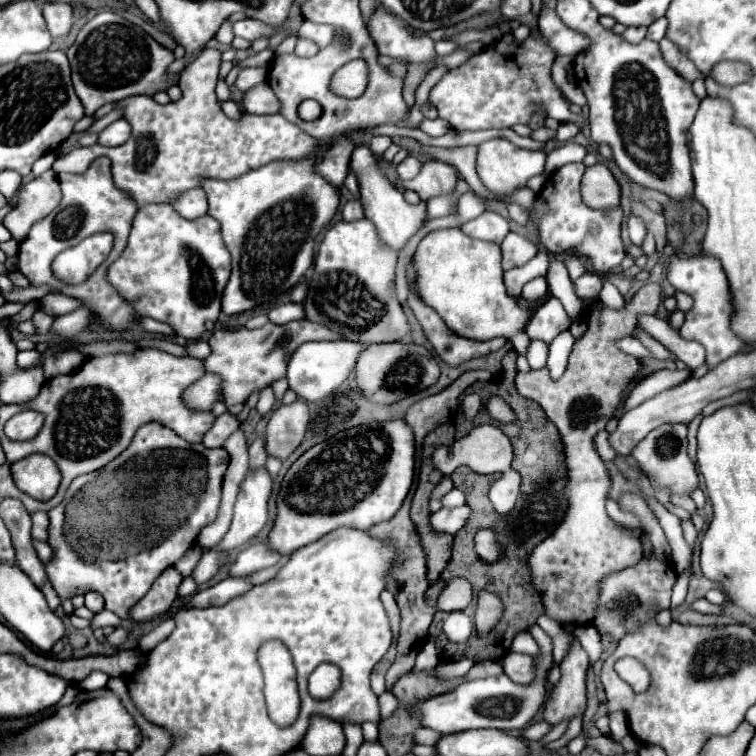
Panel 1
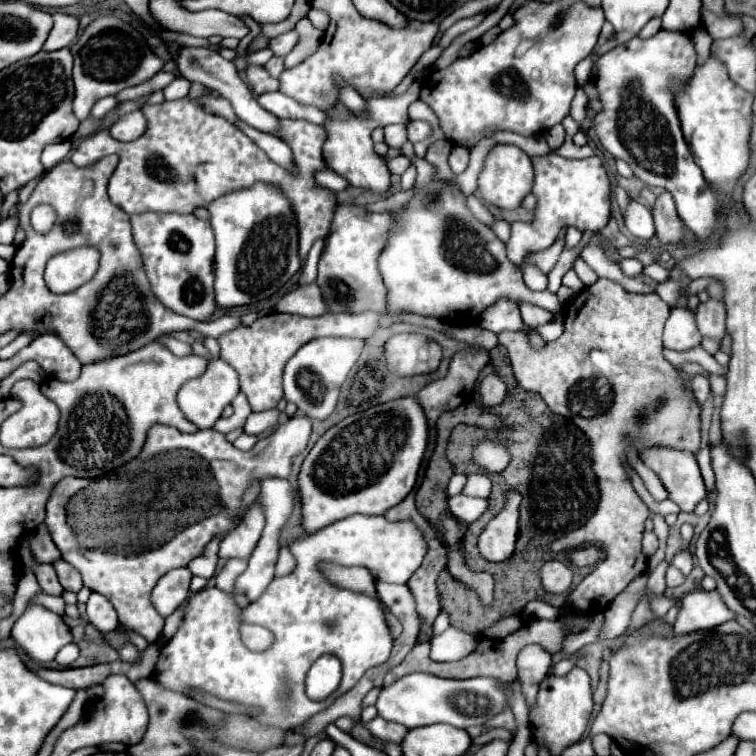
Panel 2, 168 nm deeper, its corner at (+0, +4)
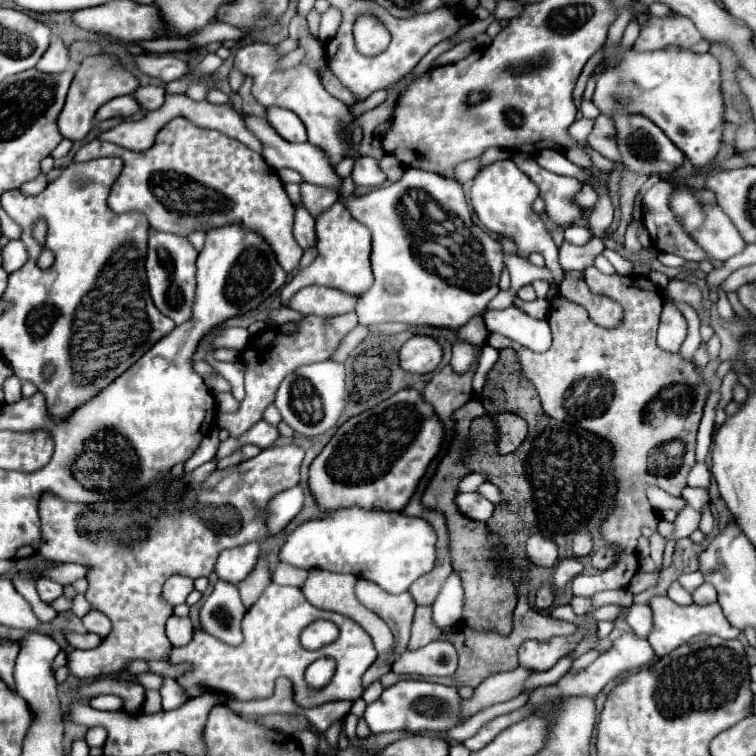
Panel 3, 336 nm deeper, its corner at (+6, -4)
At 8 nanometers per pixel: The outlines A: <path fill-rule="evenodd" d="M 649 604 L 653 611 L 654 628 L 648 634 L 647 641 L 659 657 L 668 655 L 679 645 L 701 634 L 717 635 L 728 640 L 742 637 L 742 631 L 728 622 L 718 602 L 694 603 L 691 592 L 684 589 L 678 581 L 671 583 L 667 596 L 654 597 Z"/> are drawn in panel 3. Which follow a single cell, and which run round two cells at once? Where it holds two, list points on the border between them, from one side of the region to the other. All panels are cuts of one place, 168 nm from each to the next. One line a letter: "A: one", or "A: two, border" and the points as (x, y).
A: two, border (666, 596), (679, 604), (693, 602)

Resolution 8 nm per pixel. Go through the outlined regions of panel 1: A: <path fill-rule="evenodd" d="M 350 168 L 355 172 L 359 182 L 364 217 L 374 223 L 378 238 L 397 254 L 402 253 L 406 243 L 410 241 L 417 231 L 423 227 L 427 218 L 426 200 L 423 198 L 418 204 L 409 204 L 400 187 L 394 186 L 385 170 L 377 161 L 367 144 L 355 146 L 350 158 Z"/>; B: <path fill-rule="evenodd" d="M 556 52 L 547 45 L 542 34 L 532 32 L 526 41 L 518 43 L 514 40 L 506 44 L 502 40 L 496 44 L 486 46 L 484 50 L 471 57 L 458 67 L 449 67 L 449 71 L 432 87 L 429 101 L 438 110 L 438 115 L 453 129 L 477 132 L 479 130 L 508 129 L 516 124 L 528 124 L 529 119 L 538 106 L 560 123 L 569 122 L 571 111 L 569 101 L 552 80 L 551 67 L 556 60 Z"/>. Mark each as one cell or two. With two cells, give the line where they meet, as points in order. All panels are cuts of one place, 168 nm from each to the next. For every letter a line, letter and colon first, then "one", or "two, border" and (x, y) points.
A: one
B: one

